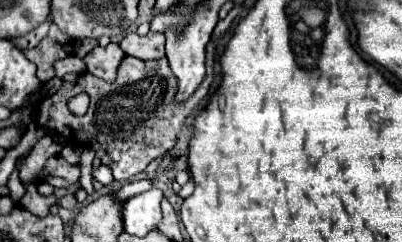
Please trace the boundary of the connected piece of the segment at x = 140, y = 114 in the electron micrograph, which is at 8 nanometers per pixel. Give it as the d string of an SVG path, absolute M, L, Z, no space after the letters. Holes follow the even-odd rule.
M125 56L117 68L117 78L113 82L97 78L89 72L81 74L75 82L63 82L61 88L45 96L37 110L37 124L49 134L59 136L67 144L75 144L81 148L95 150L95 158L99 158L105 166L113 170L115 180L123 182L145 170L145 166L169 152L177 136L191 116L193 108L207 96L213 80L209 76L203 80L199 90L185 102L175 102L177 78L173 76L167 58L161 60L139 60L133 56ZM79 92L87 92L91 96L91 104L85 116L75 118L67 110L67 100Z

